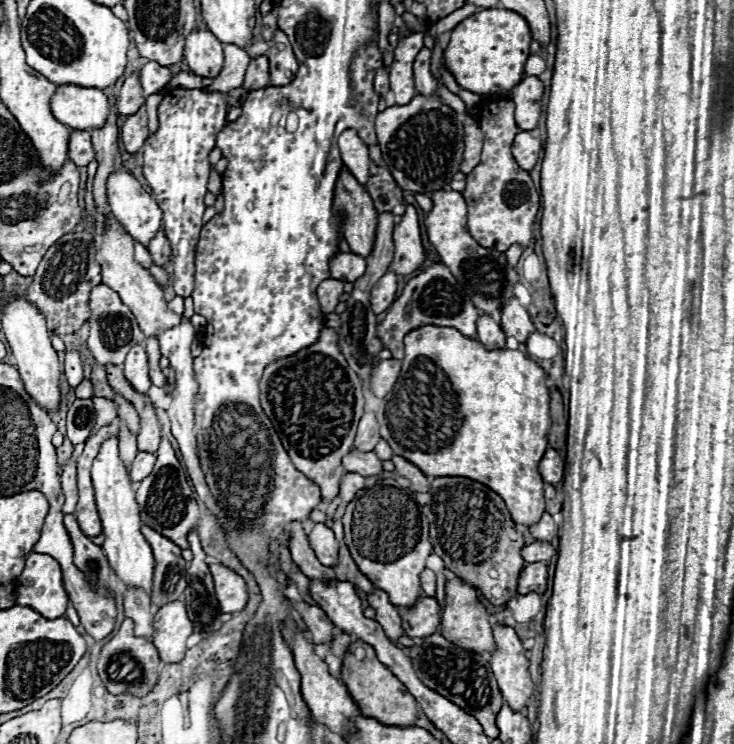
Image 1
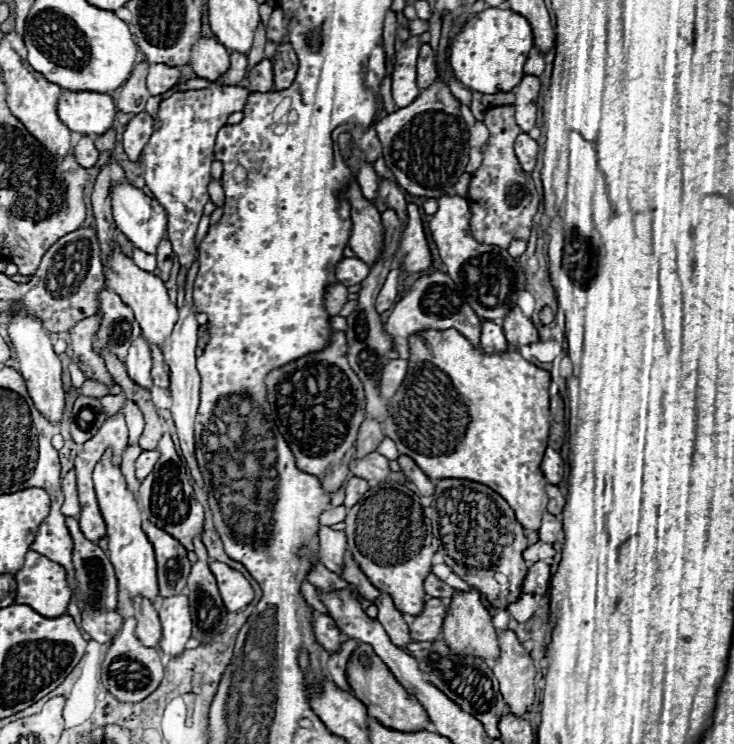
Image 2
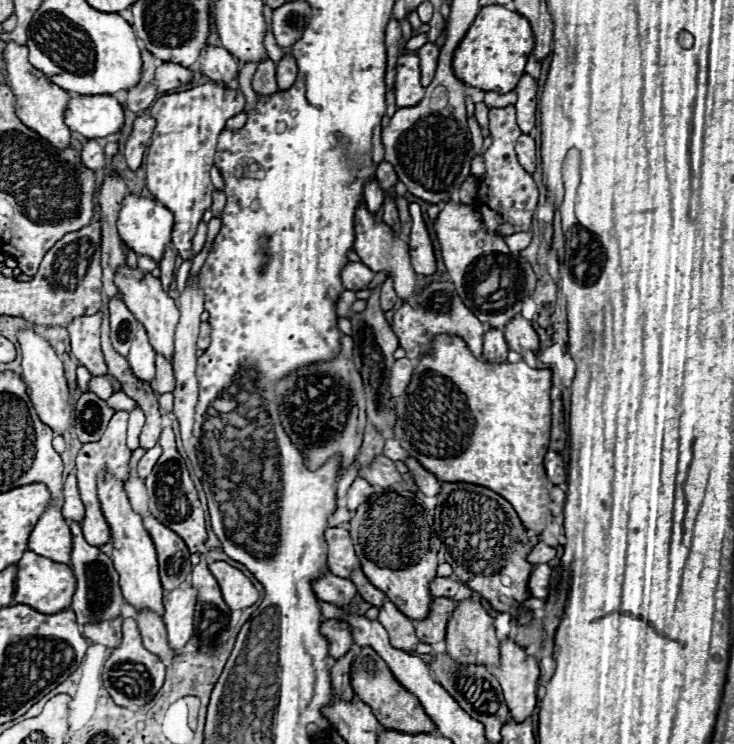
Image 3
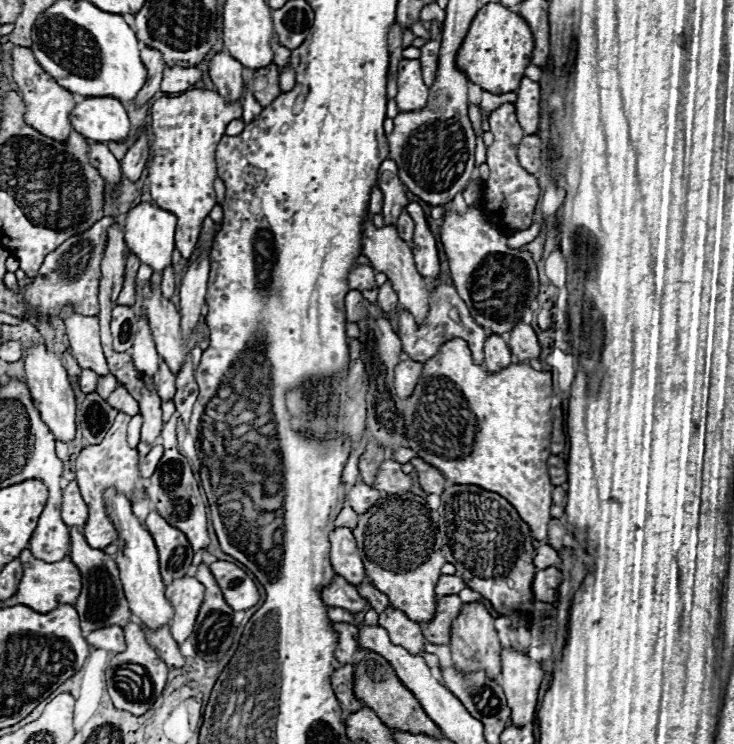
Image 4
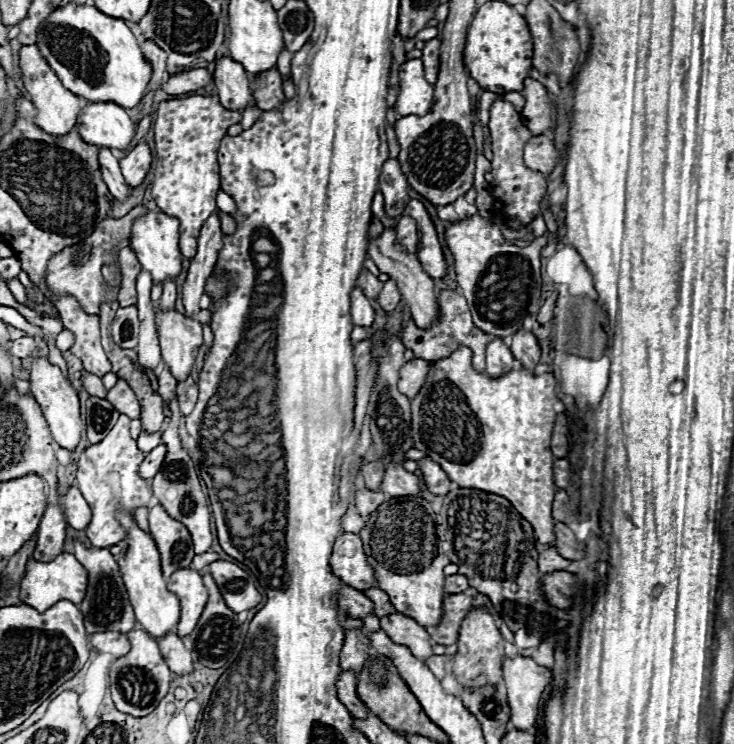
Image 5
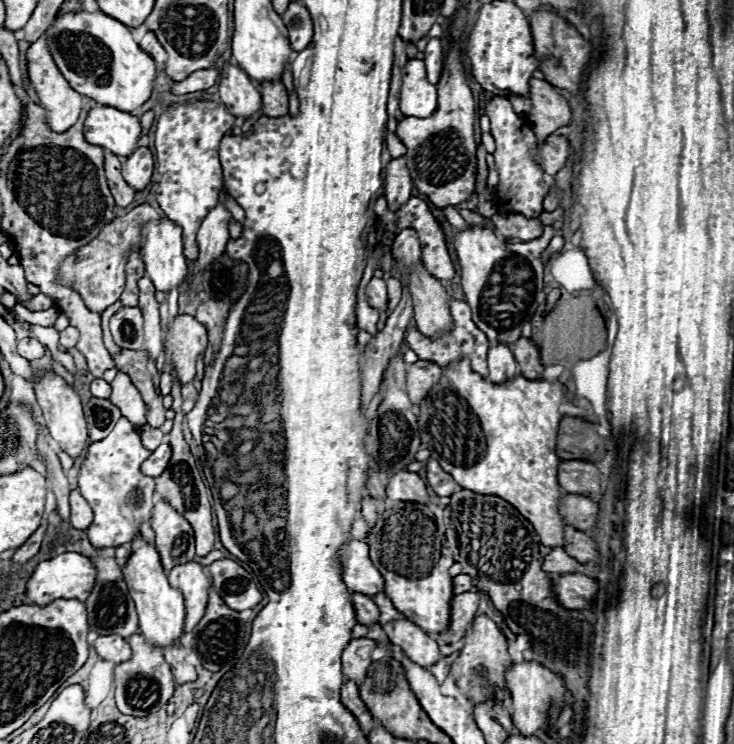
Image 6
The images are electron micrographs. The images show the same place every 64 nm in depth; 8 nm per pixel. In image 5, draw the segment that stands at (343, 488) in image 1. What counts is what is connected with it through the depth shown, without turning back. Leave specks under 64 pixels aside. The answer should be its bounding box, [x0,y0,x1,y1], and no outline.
[356,488,384,518]

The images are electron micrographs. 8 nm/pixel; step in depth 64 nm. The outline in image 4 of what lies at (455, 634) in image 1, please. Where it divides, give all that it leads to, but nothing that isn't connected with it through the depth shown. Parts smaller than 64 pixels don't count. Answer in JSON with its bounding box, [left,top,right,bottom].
[452,604,502,678]

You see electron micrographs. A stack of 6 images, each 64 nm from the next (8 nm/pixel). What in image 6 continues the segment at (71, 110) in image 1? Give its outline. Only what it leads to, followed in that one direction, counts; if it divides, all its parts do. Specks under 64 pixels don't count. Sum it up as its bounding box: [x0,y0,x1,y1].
[84,106,140,158]

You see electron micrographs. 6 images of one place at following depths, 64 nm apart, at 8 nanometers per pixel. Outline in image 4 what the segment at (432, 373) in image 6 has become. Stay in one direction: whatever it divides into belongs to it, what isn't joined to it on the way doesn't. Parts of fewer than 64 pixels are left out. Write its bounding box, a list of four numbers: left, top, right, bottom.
[394,360,422,398]

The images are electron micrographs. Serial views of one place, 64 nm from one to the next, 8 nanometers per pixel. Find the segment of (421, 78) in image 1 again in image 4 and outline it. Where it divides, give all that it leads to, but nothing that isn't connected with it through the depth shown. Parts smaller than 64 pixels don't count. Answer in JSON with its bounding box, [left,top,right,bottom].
[420,40,440,86]

